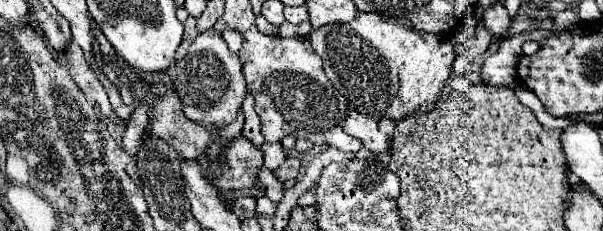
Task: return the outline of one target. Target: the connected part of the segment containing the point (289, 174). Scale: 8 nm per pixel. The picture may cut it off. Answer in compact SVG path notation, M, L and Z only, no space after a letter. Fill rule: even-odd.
M289 155L289 157L283 161L283 165L275 171L275 177L277 177L279 181L297 179L297 177L299 177L299 159L293 157L293 155Z

